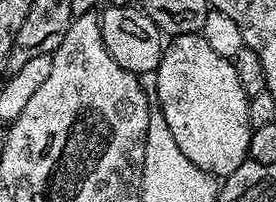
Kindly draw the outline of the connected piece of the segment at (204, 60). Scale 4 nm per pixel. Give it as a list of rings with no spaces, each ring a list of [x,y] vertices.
[[[202,33],[177,34],[164,45],[155,75],[159,107],[165,116],[165,124],[169,124],[169,132],[173,132],[173,140],[177,140],[177,148],[181,148],[197,168],[214,174],[216,179],[222,180],[237,172],[237,168],[248,161],[252,128],[247,111],[249,95],[241,88],[241,80],[237,80],[234,61],[213,52]]]

